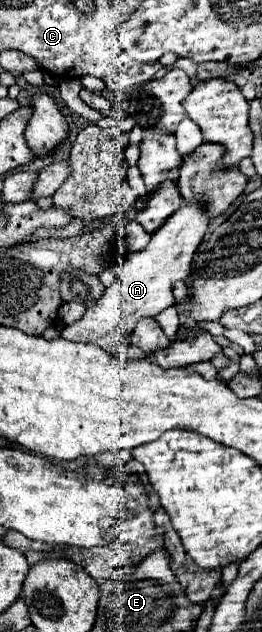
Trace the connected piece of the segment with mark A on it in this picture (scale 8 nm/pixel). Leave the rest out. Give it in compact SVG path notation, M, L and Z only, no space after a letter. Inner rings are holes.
M191 201L185 207L177 209L165 221L165 225L151 235L147 247L125 257L115 283L105 289L105 293L99 301L95 301L93 307L87 307L85 315L79 321L67 325L61 331L61 337L69 341L99 345L109 355L115 355L119 349L127 349L131 331L141 317L155 317L175 303L171 285L179 279L187 279L187 275L191 273L191 261L207 233L207 225L209 215L201 203Z

